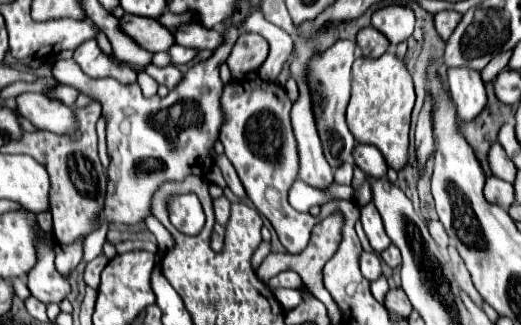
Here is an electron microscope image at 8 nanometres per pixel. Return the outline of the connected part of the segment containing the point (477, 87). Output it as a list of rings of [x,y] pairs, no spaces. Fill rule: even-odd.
[[[448,69],[448,85],[458,109],[458,117],[466,123],[474,121],[482,109],[486,109],[486,89],[478,71],[472,69]]]

